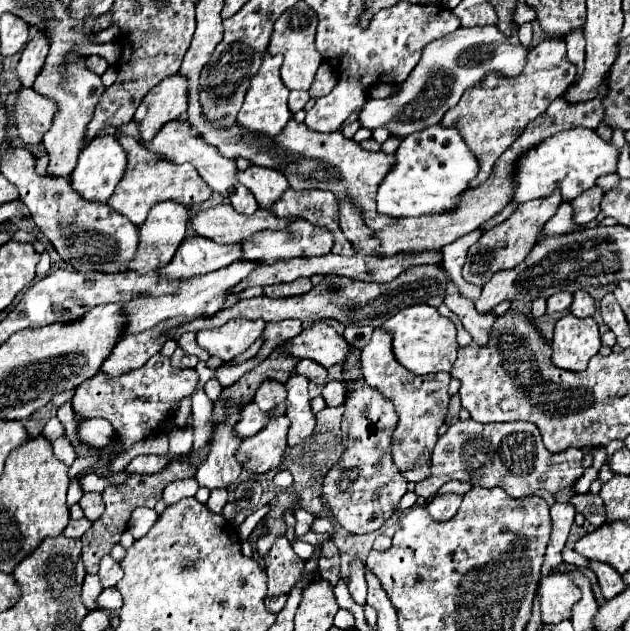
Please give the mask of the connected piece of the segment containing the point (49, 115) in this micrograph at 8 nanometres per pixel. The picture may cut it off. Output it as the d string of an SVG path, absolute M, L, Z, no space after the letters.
M22 88L16 104L16 126L20 138L26 144L40 144L42 136L52 126L56 108L54 100L40 96L32 88Z

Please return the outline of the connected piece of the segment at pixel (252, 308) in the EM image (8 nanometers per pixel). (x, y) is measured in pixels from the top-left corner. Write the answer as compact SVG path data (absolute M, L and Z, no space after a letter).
M414 266L408 268L406 272L402 272L398 278L394 278L388 284L376 284L376 282L354 282L348 280L344 276L324 276L324 280L314 286L308 294L302 296L292 296L292 298L250 298L250 300L242 300L238 302L234 308L222 310L218 312L214 318L200 318L200 320L192 320L180 328L176 328L174 332L174 340L178 340L184 332L198 332L204 328L214 328L214 326L222 326L232 318L262 318L264 322L280 322L286 318L298 318L298 320L310 320L314 322L316 318L332 318L342 322L344 326L356 324L356 326L382 326L382 318L390 318L392 314L396 314L398 310L412 306L412 304L428 304L438 308L444 300L446 294L446 276L442 272L442 268L438 266Z

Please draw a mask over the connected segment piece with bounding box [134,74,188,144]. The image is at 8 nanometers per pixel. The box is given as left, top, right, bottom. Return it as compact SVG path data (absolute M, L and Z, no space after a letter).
M180 74L156 84L140 102L134 120L140 128L140 140L148 144L164 124L178 120L188 106L188 80Z

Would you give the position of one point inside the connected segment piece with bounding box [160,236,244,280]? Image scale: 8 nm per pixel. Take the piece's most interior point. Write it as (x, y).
(196, 256)

